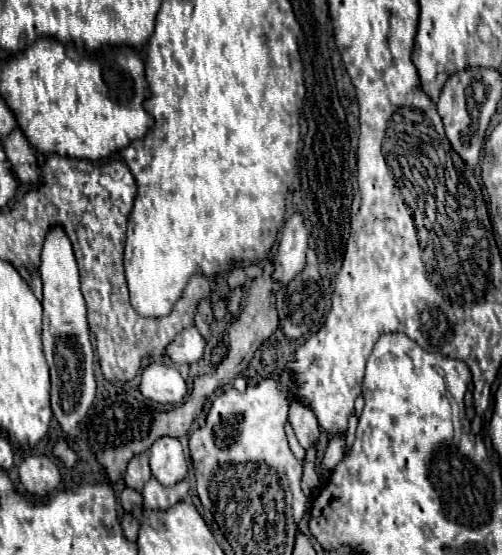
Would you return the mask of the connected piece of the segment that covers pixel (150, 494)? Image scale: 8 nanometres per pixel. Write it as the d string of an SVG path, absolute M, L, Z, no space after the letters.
M149 479L143 487L143 509L147 511L165 511L169 507L173 507L175 503L179 503L184 498L185 493L189 490L188 482L182 480L173 487L163 487L157 483L157 479Z

